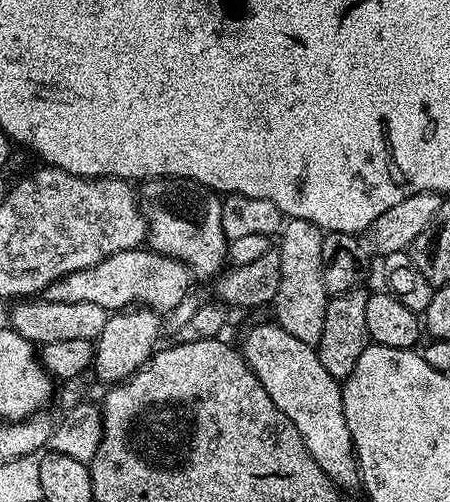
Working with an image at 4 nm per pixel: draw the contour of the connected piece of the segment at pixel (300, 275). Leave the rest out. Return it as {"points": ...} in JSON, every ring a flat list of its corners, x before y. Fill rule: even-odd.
{"points":[[288,219,277,237,277,250,281,254,281,286,277,286,273,301,273,320,283,327,285,334,293,334,293,338,301,338,301,342,312,346,321,342,329,299,321,278,321,242,324,235,323,229,313,222]]}

